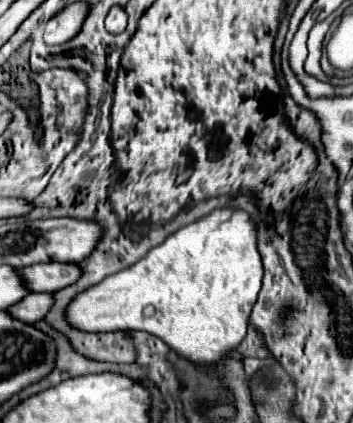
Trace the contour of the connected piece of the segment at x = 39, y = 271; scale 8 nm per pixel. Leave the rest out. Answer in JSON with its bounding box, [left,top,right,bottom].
[18,264,80,292]

